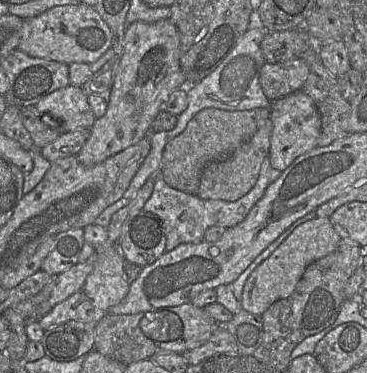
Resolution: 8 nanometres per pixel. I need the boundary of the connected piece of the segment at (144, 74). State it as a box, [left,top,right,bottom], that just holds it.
[75,19,193,166]

